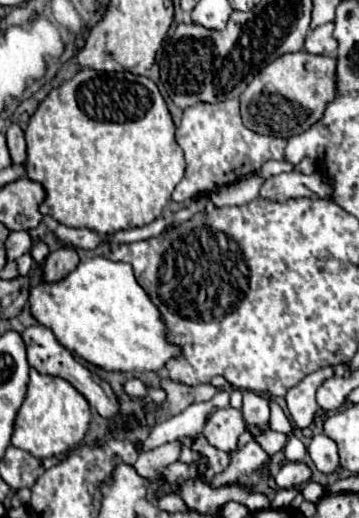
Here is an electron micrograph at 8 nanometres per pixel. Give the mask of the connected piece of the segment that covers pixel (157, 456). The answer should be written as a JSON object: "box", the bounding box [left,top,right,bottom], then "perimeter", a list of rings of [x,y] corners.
{"box":[133,440,181,482],"perimeter":[[[175,440],[175,442],[169,442],[169,444],[163,444],[155,450],[147,450],[147,452],[139,452],[139,458],[137,462],[133,464],[137,474],[155,482],[161,478],[161,472],[167,464],[173,464],[177,462],[177,456],[179,456],[179,450],[181,450],[181,440]]]}

